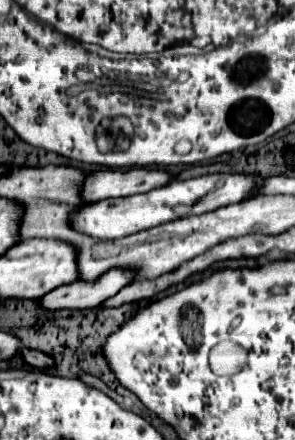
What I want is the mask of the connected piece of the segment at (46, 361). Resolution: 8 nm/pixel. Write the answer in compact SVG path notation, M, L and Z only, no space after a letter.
M24 348L24 350L22 350L22 356L26 358L26 362L28 362L32 368L44 370L44 368L54 368L54 366L56 366L56 362L54 362L52 356L42 354L42 352L38 352L38 350L28 350L28 348Z

